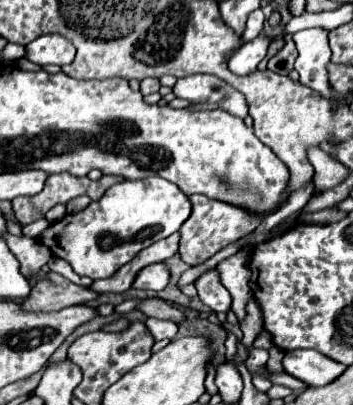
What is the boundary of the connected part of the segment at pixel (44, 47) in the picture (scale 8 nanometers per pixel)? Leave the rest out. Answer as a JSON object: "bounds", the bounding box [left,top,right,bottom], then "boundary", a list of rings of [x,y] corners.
{"bounds":[27,35,75,65],"boundary":[[[43,35],[27,45],[27,59],[37,65],[67,65],[75,59],[75,47],[63,35]]]}

